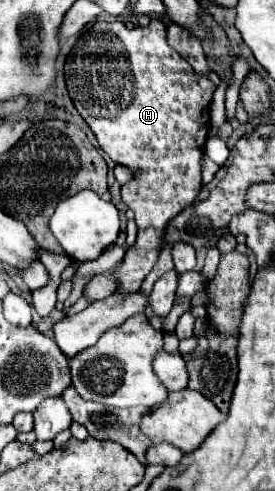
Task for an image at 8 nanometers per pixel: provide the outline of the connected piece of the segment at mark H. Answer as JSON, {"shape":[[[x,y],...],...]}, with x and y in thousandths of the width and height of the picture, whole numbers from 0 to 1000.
{"shape":[[[553,39],[538,55],[487,59],[465,59],[444,43],[342,47],[255,104],[233,132],[233,157],[255,198],[349,275],[364,303],[415,332],[458,336],[487,352],[480,369],[444,381],[444,409],[487,430],[502,487],[487,503],[458,511],[444,536],[415,548],[422,589],[407,597],[480,601],[509,593],[524,564],[575,532],[604,454],[618,454],[618,446],[633,446],[633,438],[662,426],[691,422],[735,385],[735,320],[764,267],[764,206],[785,177],[771,169],[764,181],[764,161],[713,153],[684,124],[604,88],[604,51],[582,39]]]}

